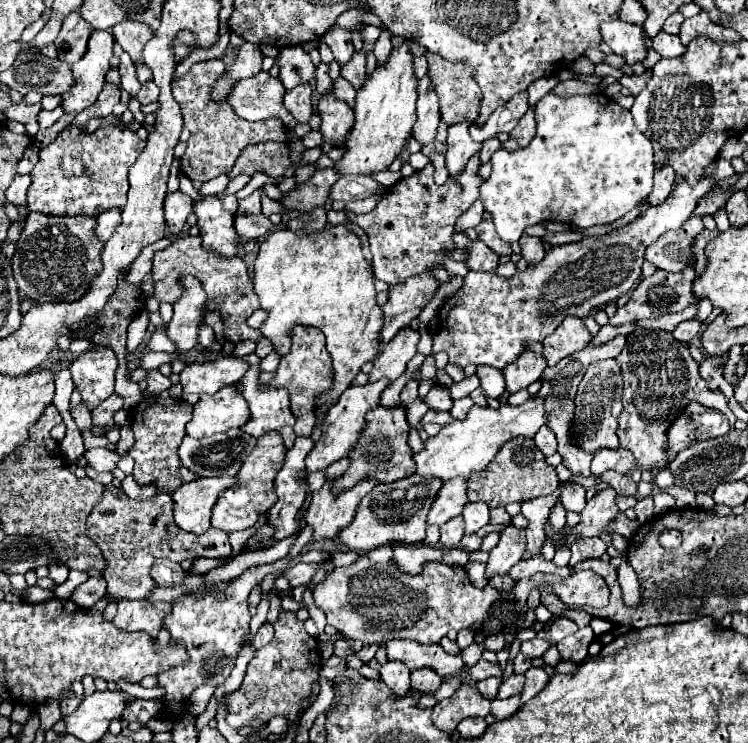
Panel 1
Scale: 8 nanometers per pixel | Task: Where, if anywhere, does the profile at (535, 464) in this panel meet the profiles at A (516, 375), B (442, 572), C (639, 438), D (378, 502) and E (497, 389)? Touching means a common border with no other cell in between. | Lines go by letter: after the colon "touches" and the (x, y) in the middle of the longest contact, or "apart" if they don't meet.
A: apart
B: apart
C: apart
D: apart
E: apart

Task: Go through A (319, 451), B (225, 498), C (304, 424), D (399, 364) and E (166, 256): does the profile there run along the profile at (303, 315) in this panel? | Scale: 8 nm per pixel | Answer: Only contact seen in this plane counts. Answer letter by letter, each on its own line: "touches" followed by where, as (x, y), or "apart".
A: touches (338, 399)
B: apart
C: touches (327, 351)
D: touches (378, 353)
E: touches (255, 291)

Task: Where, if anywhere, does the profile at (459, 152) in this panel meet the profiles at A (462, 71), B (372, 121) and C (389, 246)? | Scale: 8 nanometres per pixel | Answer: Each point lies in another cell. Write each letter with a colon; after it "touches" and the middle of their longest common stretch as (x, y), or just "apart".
A: touches (459, 122)
B: apart
C: touches (464, 169)

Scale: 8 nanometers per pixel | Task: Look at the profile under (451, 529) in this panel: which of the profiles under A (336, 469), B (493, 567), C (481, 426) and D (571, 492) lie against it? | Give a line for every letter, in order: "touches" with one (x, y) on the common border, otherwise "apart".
A: apart
B: apart
C: apart
D: apart

